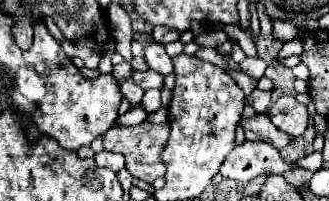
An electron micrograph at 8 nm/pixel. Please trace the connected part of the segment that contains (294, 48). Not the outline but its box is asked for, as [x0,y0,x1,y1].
[279,38,303,58]

